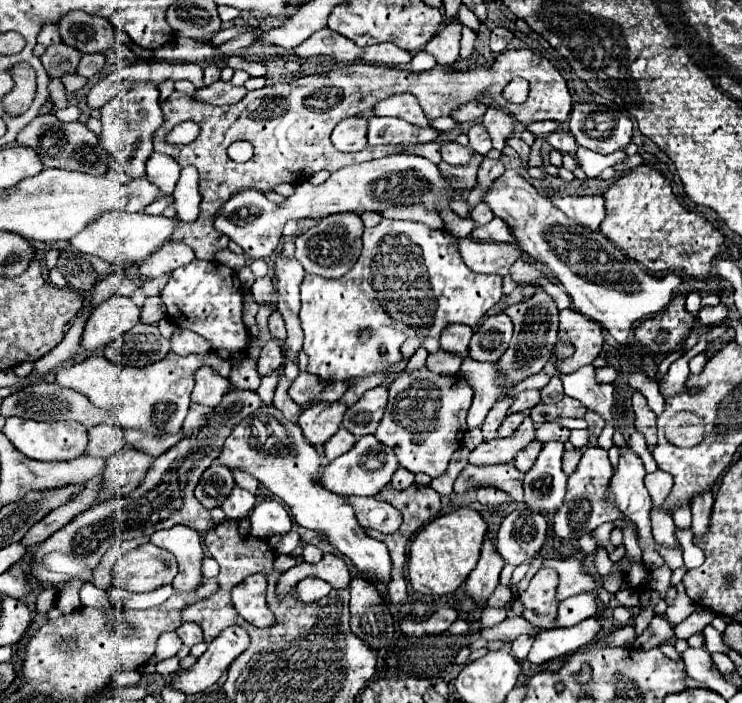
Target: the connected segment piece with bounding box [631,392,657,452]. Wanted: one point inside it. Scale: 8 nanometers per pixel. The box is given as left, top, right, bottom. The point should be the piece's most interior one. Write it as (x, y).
(645, 421)

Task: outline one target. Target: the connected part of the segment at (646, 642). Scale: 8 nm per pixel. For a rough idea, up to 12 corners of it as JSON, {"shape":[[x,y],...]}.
{"shape":[[661,616],[651,624],[633,646],[651,650],[673,638],[671,624]]}

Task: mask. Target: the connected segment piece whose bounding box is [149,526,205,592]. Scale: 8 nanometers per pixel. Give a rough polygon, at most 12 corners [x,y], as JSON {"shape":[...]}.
{"shape":[[187,526],[159,530],[151,544],[177,556],[175,592],[203,584],[201,536]]}

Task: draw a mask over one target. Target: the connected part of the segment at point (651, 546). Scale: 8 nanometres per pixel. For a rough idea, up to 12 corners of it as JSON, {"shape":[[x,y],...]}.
{"shape":[[629,450],[611,478],[611,500],[641,534],[649,568],[665,560],[651,536],[641,458]]}

